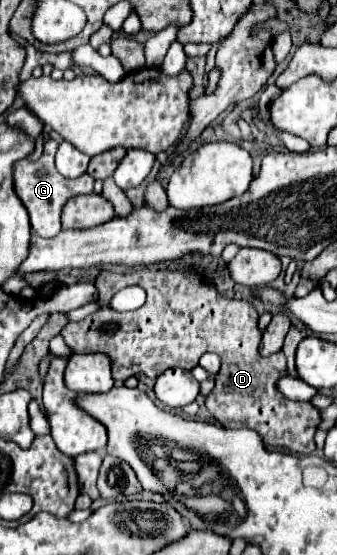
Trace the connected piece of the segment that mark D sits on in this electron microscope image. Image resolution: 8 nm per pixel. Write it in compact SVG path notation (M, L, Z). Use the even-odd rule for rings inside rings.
M102 270L96 278L96 288L98 288L98 310L86 316L78 324L66 324L62 328L64 342L72 352L76 354L86 354L86 352L106 352L112 358L112 376L114 380L126 380L136 374L144 374L148 378L158 378L164 370L178 366L184 370L192 370L198 364L198 358L204 352L216 352L222 358L222 368L218 372L216 388L214 392L206 398L206 408L210 414L224 426L224 428L250 428L260 434L266 446L274 448L288 448L290 452L296 454L312 454L316 450L314 442L314 432L320 424L320 414L318 408L314 408L310 402L296 402L284 398L276 388L274 382L286 372L286 358L282 352L274 354L272 358L262 358L258 354L258 342L262 338L258 330L258 312L254 306L246 300L228 300L226 296L218 294L212 286L204 284L196 274L190 272L170 272L170 270L136 270L128 274L114 274L108 270ZM110 284L118 284L120 288L126 286L140 286L146 290L148 298L142 308L134 312L114 312L110 308L110 298L114 294L114 288Z

